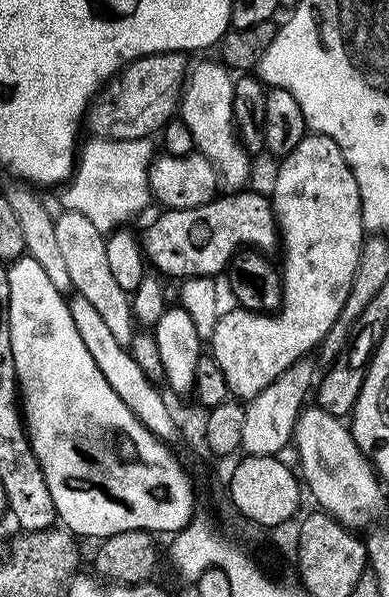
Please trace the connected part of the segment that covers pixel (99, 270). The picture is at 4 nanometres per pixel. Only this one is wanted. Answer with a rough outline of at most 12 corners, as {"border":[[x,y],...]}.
{"border":[[68,211],[54,223],[74,290],[115,339],[135,332],[131,297],[115,283],[105,237]]}

